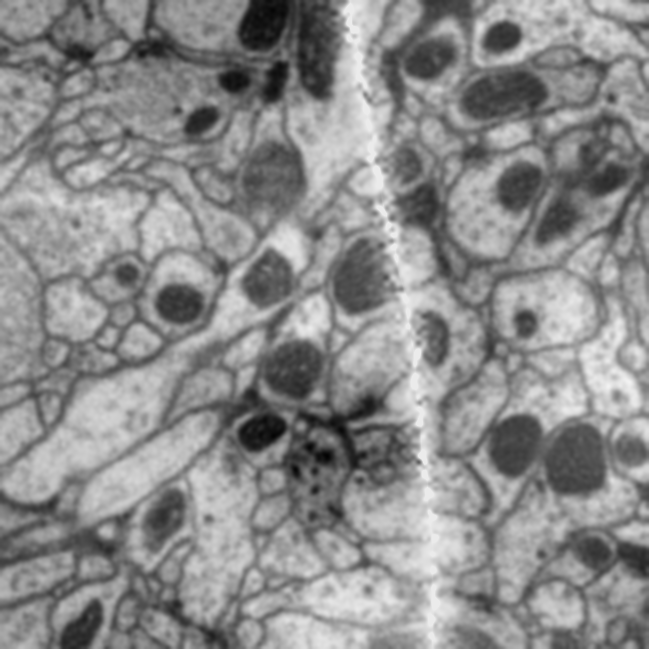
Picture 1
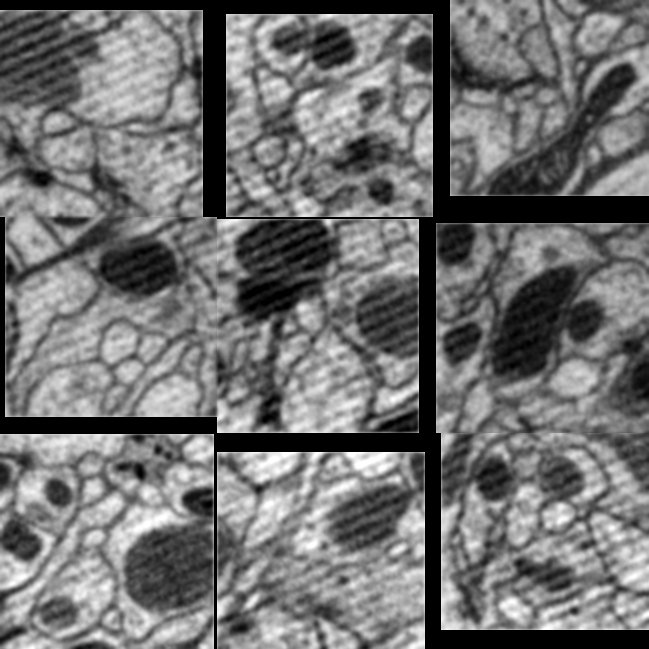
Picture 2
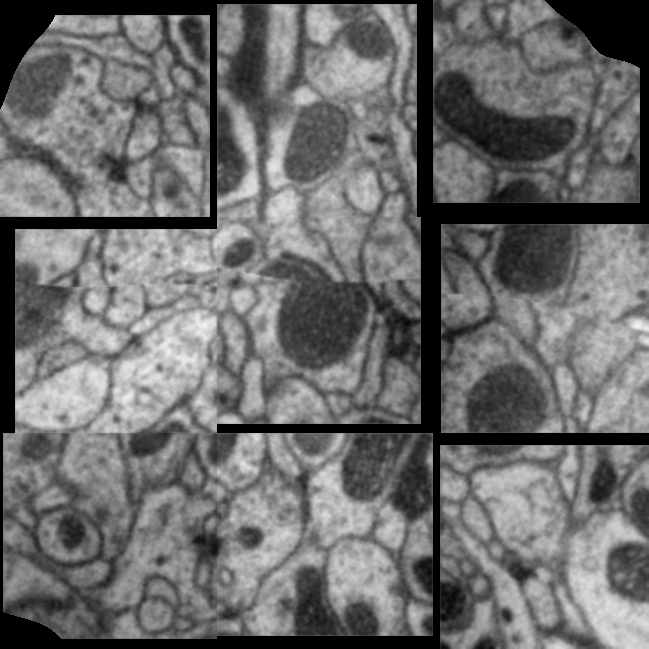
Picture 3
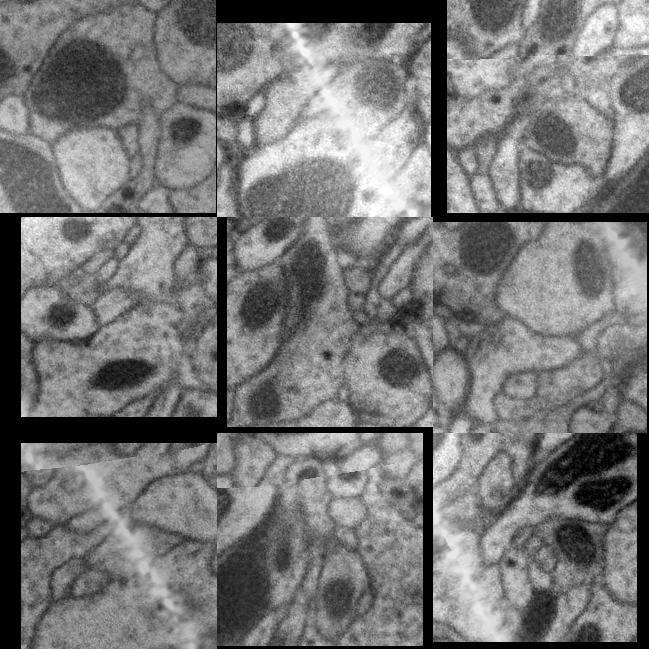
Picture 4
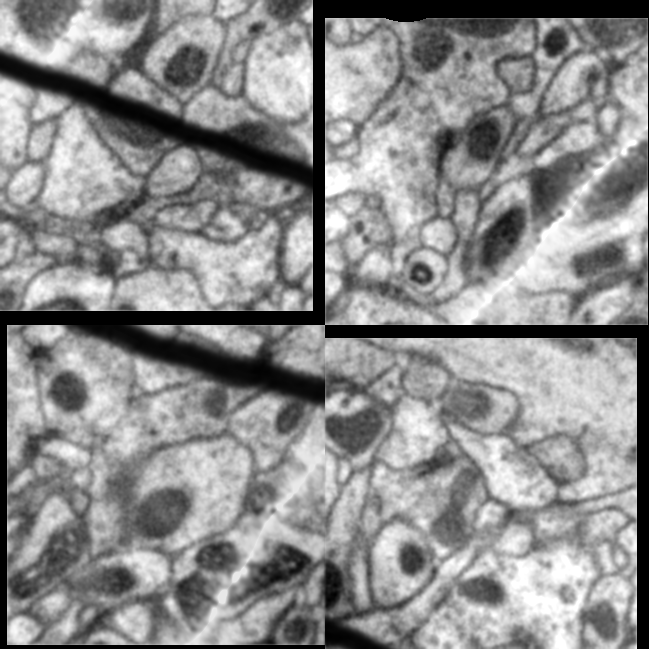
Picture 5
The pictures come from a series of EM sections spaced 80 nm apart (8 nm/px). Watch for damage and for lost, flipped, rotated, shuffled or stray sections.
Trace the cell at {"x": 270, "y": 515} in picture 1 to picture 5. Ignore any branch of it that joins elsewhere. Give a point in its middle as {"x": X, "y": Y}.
{"x": 469, "y": 166}

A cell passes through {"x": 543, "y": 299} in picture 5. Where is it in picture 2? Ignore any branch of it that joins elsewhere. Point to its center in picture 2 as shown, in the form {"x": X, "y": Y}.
{"x": 71, "y": 341}

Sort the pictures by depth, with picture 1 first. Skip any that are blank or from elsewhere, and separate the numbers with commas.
1, 2, 3, 4, 5

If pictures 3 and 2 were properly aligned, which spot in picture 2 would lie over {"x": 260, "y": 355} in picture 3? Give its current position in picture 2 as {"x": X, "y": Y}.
{"x": 107, "y": 535}

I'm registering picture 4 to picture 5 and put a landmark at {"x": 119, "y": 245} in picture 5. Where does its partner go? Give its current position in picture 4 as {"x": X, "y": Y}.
{"x": 619, "y": 339}

